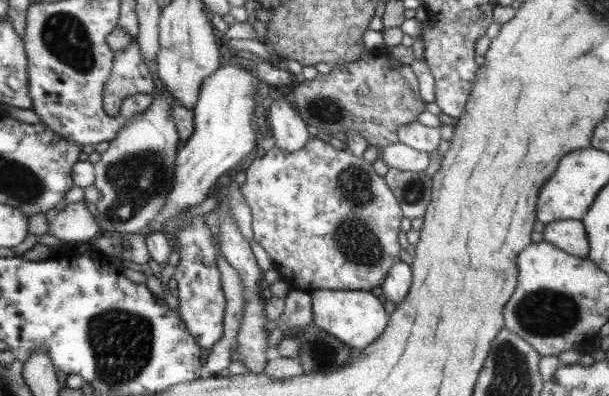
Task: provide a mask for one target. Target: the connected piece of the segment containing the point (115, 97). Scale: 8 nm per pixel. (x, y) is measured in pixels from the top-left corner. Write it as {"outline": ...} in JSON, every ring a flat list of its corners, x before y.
{"outline":[[134,41,122,51,112,53,112,67,108,75,103,88,102,108,110,116,119,113,123,99,144,98,153,89,151,75]]}

